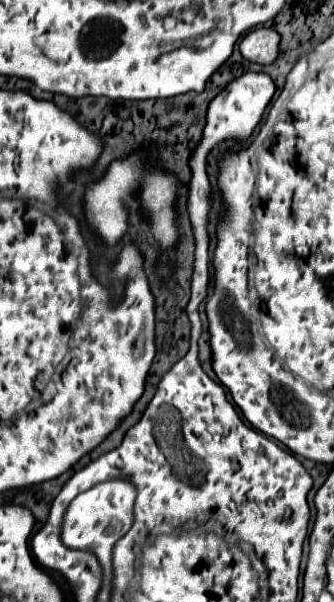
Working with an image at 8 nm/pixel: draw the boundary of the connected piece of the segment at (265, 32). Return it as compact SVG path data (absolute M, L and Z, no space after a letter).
M257 27L241 39L239 51L247 61L269 65L279 55L279 33L275 29Z

